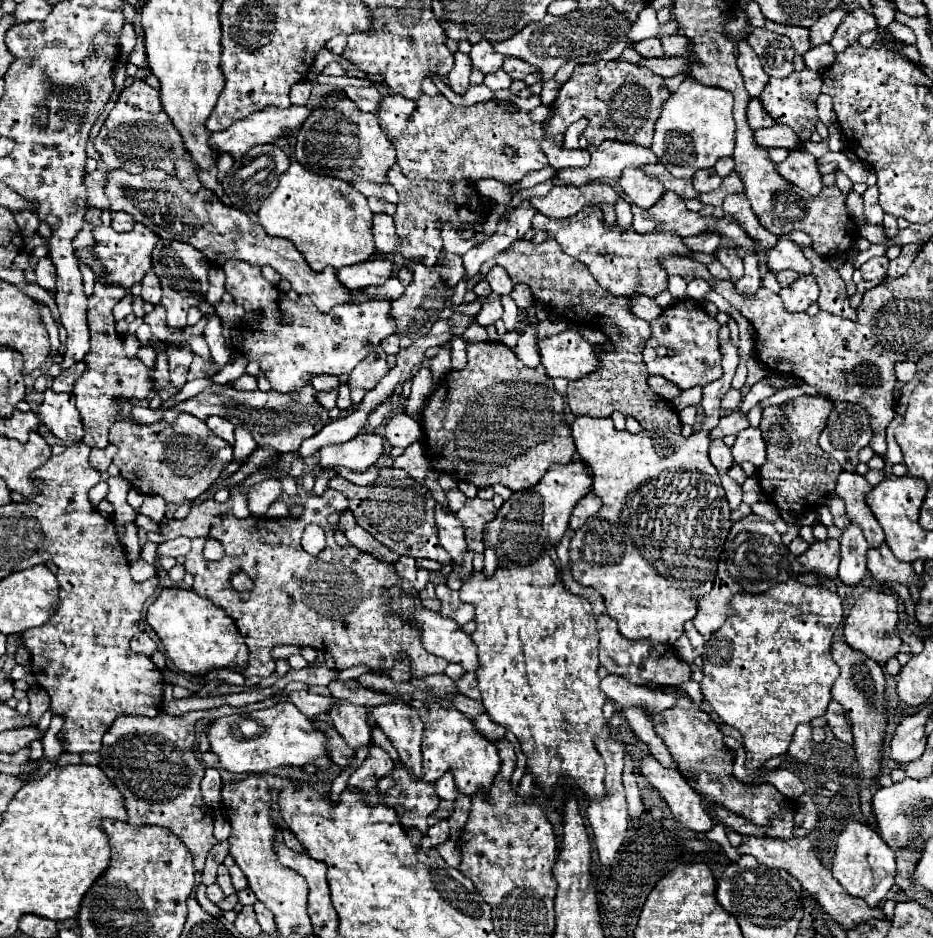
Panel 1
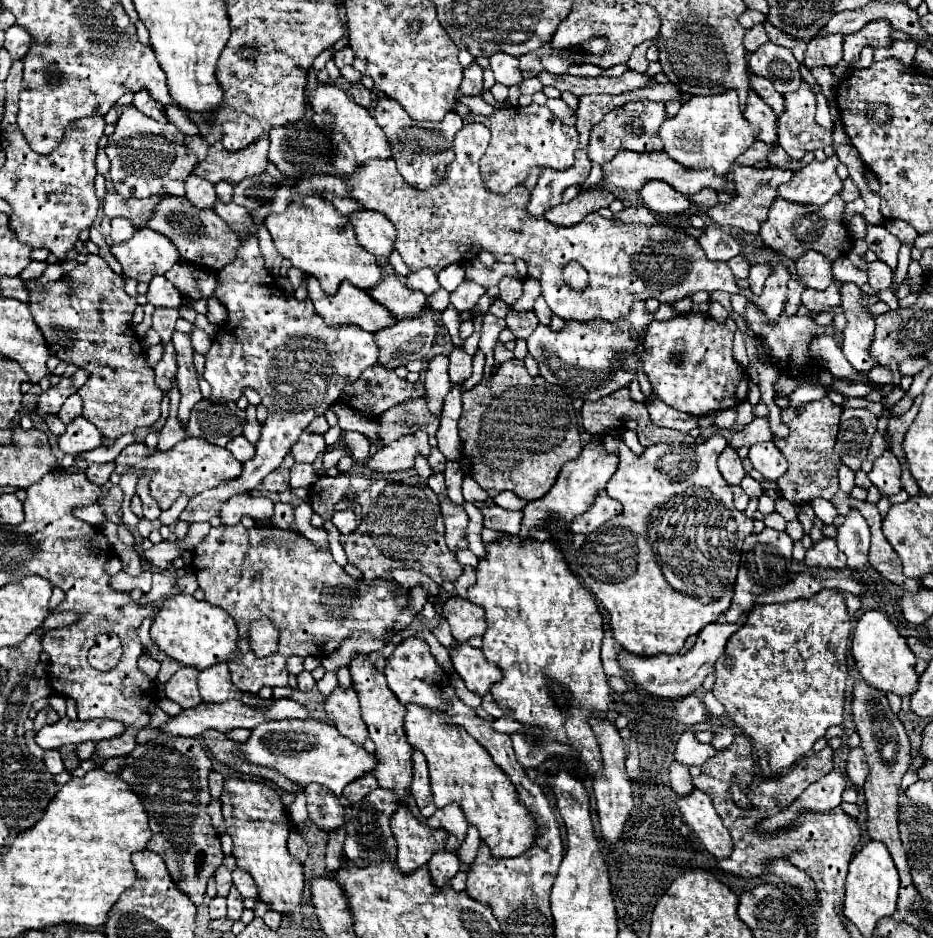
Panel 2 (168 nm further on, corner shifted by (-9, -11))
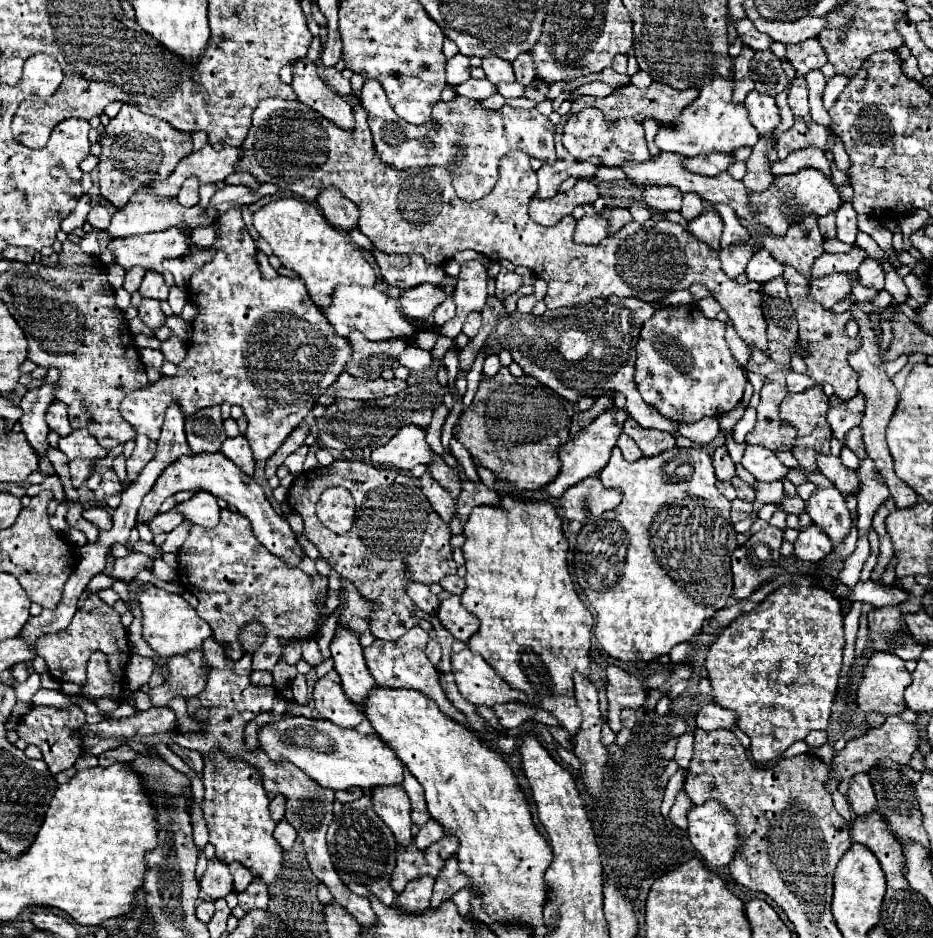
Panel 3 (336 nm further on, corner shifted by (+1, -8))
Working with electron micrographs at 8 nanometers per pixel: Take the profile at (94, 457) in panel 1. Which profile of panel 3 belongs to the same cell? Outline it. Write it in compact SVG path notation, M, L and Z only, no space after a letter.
M73 460L73 462L69 462L69 468L71 468L73 486L79 488L95 470L95 462L93 460Z

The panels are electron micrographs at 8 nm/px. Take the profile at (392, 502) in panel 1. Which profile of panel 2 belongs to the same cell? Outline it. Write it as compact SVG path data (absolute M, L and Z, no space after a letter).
M339 473L337 477L323 475L309 491L309 503L313 511L327 521L343 495L353 497L363 507L361 527L351 535L341 535L339 541L347 553L347 561L361 571L361 579L367 585L375 579L393 581L391 575L385 575L391 569L419 569L437 583L455 581L463 573L463 565L445 543L439 499L429 485L389 481L361 473Z

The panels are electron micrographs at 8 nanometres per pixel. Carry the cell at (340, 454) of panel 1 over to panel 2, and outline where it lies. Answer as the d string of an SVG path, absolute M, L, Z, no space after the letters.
M417 431L415 435L407 435L403 439L397 439L395 443L377 449L375 455L371 455L367 469L391 473L391 471L403 471L413 469L415 457L429 457L431 447L427 443L427 433Z

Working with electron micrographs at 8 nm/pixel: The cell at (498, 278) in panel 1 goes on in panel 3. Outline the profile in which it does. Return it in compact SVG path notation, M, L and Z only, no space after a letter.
M501 268L501 272L497 274L497 282L495 282L495 296L499 300L505 300L509 298L511 294L515 294L521 286L521 276L517 276L515 272L509 272L505 268Z

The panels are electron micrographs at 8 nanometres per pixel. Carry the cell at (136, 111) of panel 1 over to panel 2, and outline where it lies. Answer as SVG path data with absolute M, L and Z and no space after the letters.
M125 107L119 115L119 121L115 123L115 133L109 137L109 143L105 147L107 157L111 161L111 181L119 195L125 199L129 197L151 197L151 195L183 195L185 179L191 175L197 155L189 151L189 147L183 143L185 135L175 125L163 125L135 107Z

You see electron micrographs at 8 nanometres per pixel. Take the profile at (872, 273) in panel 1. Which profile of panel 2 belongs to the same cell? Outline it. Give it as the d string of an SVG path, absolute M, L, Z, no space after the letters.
M873 261L873 263L869 263L867 273L869 273L869 287L871 287L873 291L883 291L883 289L889 289L889 287L891 287L893 271L891 271L883 261Z

